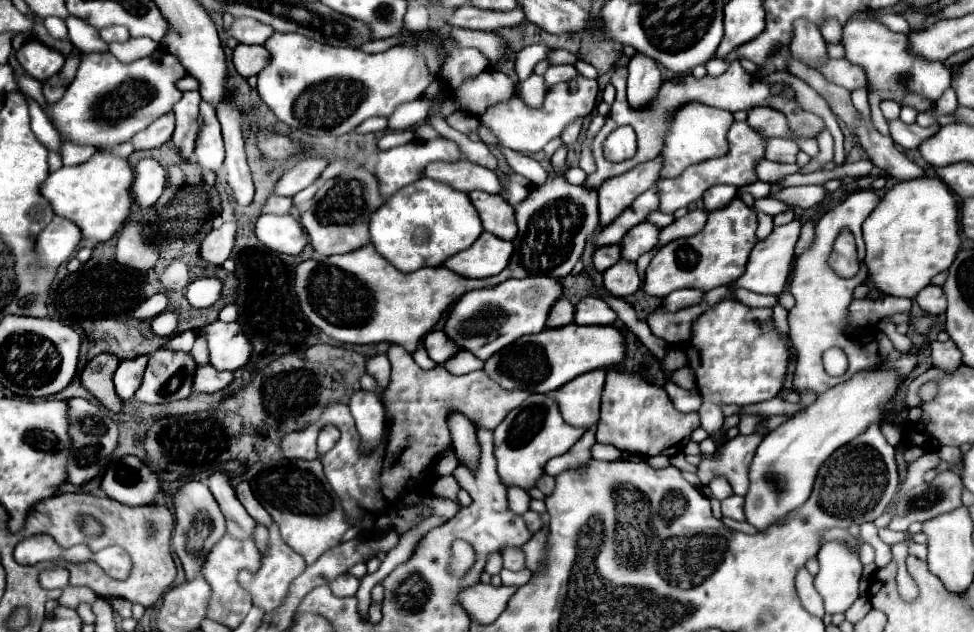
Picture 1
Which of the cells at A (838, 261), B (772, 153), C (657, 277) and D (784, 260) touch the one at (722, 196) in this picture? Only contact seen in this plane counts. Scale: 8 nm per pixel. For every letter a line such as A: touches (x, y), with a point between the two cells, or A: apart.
A: apart
B: apart
C: touches (722, 206)
D: apart

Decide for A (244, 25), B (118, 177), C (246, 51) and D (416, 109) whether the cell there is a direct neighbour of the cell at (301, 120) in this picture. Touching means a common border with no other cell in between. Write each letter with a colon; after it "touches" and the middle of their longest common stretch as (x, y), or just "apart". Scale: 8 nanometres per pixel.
A: touches (267, 38)
B: apart
C: touches (268, 58)
D: touches (403, 102)

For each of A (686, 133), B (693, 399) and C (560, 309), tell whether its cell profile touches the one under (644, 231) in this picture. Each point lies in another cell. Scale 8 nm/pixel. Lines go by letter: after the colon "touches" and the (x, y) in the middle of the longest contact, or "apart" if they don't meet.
A: apart
B: apart
C: apart

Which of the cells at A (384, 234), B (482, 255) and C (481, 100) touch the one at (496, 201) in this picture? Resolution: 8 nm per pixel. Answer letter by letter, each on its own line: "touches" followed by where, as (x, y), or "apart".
A: touches (476, 211)
B: touches (496, 235)
C: apart

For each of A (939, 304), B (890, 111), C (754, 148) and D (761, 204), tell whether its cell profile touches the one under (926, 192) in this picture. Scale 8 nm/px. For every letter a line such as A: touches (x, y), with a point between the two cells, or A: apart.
A: touches (921, 289)
B: apart
C: apart
D: apart

